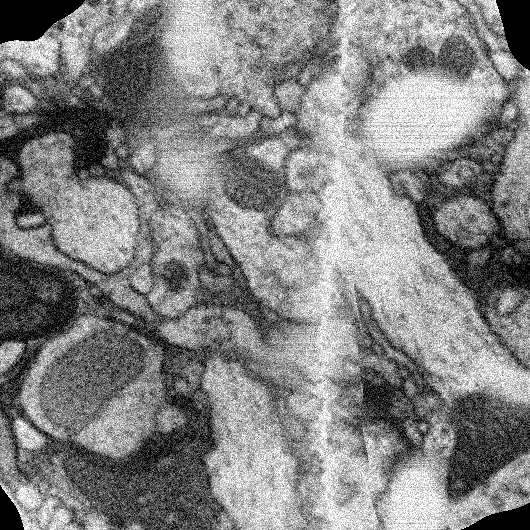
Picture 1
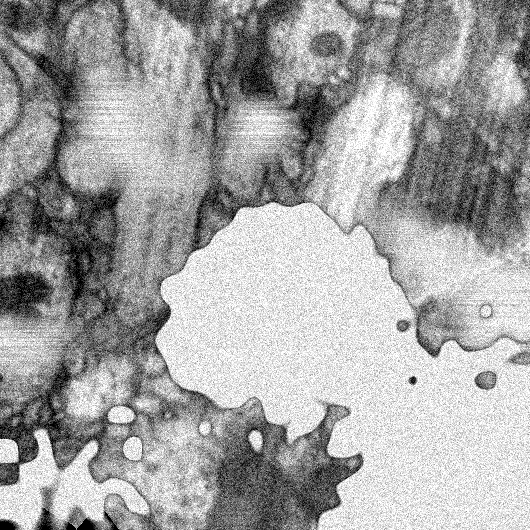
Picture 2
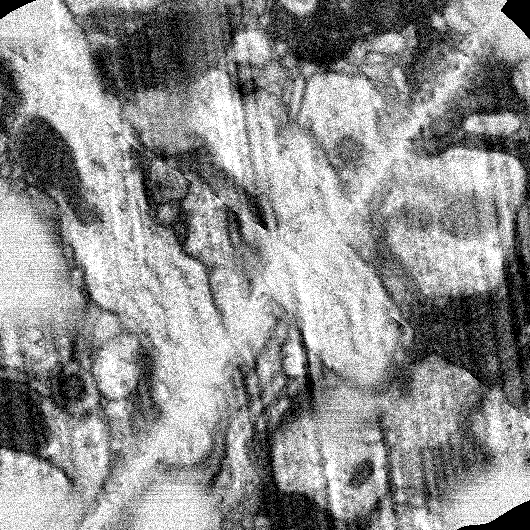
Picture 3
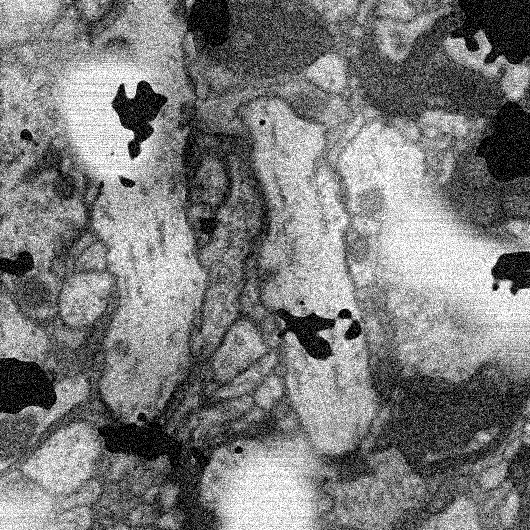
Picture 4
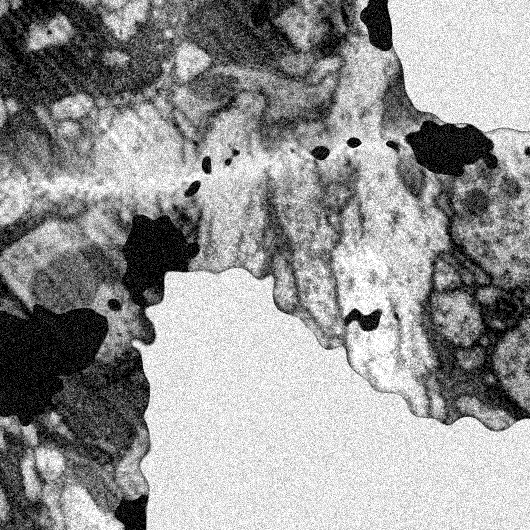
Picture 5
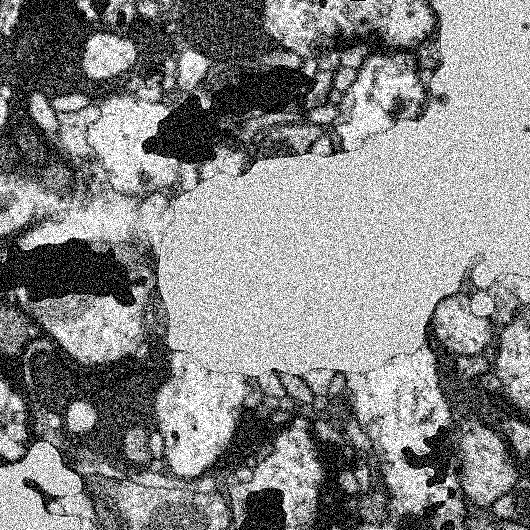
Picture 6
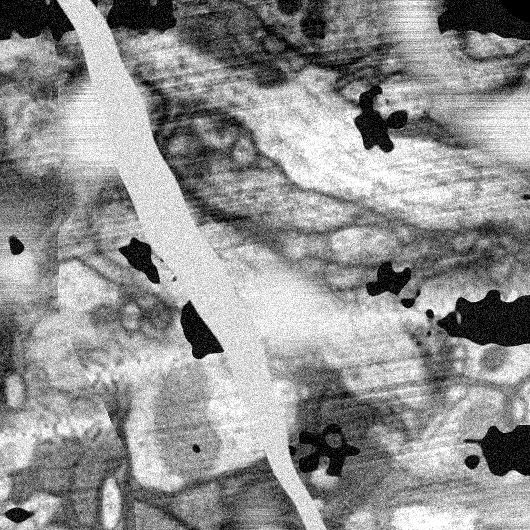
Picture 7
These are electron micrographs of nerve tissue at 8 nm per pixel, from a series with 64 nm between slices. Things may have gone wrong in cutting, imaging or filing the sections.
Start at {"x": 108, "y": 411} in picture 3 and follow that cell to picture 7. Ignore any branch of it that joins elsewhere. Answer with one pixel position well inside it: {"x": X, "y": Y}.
{"x": 441, "y": 111}

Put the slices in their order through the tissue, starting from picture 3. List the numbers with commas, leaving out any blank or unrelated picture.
3, 4, 5, 7, 6, 2, 1

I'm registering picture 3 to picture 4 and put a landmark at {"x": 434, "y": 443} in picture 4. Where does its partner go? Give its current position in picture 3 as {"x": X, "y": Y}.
{"x": 494, "y": 356}

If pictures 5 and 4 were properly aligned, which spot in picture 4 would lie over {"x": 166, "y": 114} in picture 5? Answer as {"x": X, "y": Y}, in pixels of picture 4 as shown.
{"x": 353, "y": 129}

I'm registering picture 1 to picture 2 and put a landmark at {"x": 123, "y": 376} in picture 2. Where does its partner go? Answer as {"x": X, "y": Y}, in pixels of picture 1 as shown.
{"x": 315, "y": 135}

